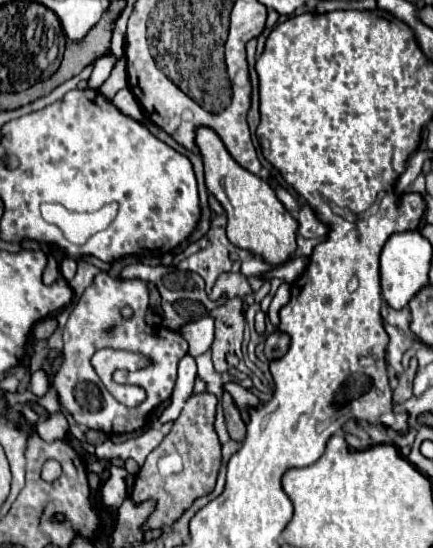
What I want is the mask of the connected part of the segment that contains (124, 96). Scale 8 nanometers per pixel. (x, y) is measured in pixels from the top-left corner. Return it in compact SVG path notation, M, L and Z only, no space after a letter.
M128 87L118 91L116 97L112 99L112 103L118 107L118 111L122 111L128 117L138 117L140 115L140 105L138 105L136 97L132 95L132 91Z

